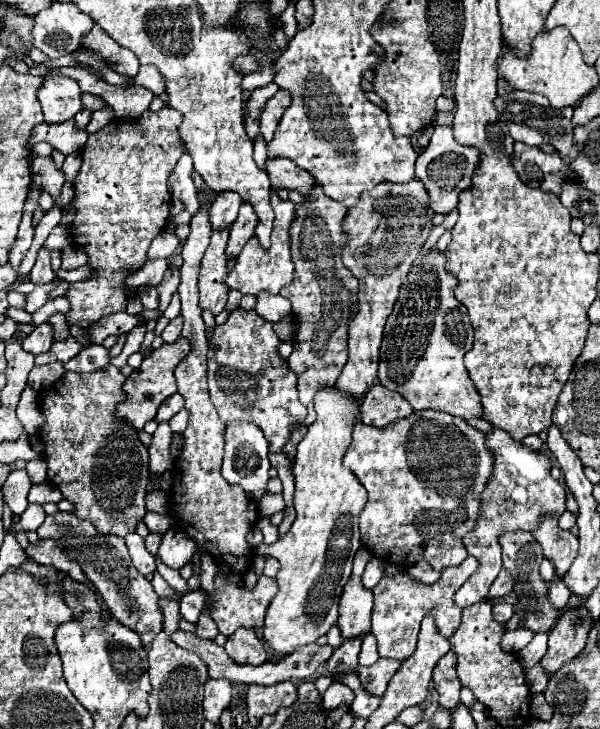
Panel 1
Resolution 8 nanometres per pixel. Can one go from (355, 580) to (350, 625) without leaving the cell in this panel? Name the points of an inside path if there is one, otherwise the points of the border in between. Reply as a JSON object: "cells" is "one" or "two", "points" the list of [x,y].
{"cells":"one","points":[[348,604]]}

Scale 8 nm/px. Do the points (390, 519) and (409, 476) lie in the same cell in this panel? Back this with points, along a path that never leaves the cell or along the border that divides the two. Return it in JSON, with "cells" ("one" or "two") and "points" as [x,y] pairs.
{"cells":"one","points":[[411,503]]}

